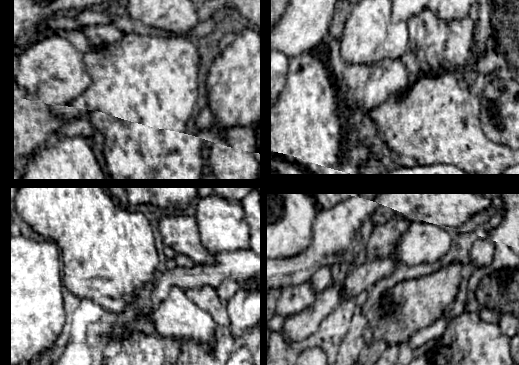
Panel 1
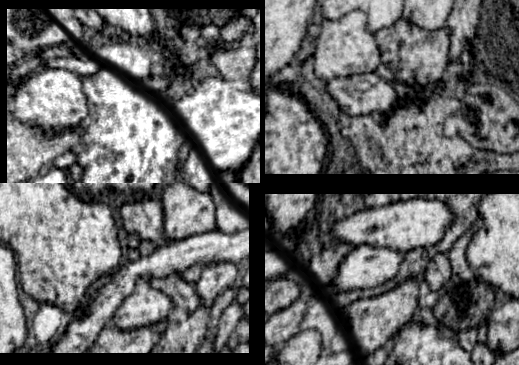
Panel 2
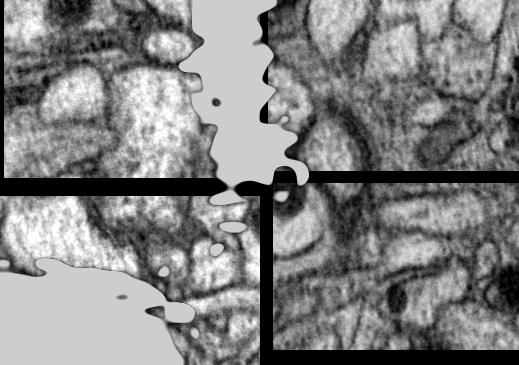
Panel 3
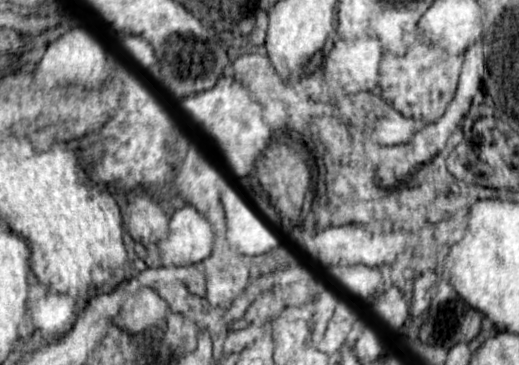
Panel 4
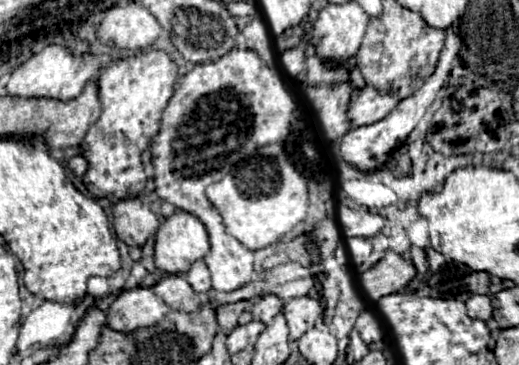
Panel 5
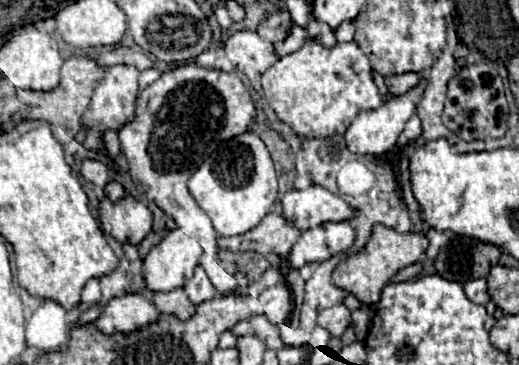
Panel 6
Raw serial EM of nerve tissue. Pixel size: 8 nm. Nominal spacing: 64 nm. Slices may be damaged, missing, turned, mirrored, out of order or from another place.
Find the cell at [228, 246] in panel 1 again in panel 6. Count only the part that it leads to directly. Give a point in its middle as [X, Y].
[172, 263]

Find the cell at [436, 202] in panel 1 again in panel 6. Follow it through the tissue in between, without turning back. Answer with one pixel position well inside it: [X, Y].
[307, 208]

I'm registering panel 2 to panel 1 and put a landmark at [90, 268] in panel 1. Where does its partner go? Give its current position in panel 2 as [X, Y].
[51, 275]

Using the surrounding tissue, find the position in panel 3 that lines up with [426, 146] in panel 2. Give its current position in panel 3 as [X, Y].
[471, 160]

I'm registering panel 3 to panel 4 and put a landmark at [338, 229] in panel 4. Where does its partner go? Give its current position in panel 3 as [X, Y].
[394, 201]

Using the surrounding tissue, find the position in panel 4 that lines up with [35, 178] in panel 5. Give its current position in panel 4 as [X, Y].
[47, 163]

